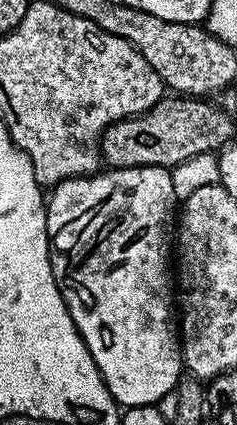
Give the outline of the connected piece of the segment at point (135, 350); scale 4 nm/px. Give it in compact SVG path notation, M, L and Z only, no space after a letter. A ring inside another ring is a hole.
M133 166L132 168L103 169L96 174L87 174L84 178L69 178L49 191L46 204L46 231L50 237L50 263L56 276L56 284L62 290L64 304L88 348L92 352L92 360L96 360L96 368L100 368L100 376L104 376L104 384L108 384L108 392L112 392L119 407L152 406L164 396L175 393L175 386L184 374L182 365L182 343L180 330L170 319L172 310L172 231L176 226L176 206L179 201L172 188L170 170L164 166Z

